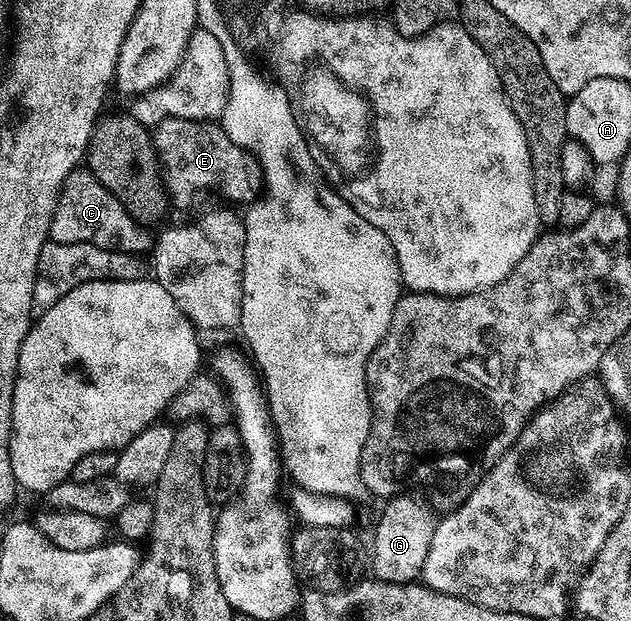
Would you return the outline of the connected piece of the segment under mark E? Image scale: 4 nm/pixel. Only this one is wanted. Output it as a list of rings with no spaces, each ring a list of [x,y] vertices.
[[[169,118],[153,127],[152,137],[162,165],[162,180],[173,209],[186,210],[209,198],[223,198],[226,204],[239,202],[242,208],[257,203],[264,194],[262,169],[249,150],[241,150],[217,121],[196,122]]]

